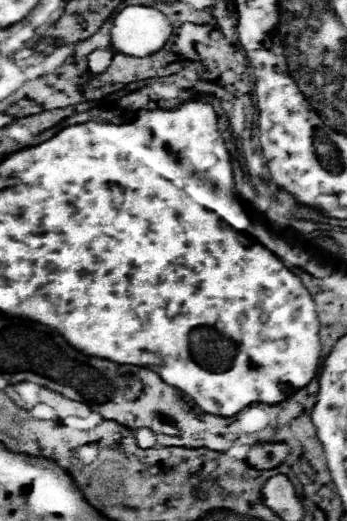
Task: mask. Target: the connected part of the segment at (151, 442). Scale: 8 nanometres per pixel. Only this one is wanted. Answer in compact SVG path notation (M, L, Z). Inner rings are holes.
M140 428L136 432L136 444L140 448L154 448L156 446L156 434L152 430L148 430L148 428Z

